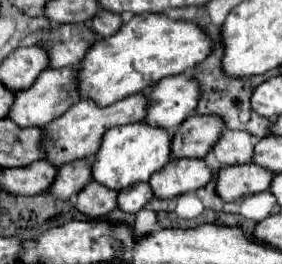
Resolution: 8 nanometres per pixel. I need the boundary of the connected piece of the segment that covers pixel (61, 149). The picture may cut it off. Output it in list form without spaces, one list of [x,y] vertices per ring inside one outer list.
[[[144,92],[128,96],[112,106],[98,106],[92,100],[80,100],[66,114],[62,114],[60,118],[56,118],[44,128],[42,146],[48,154],[46,160],[54,164],[56,168],[60,168],[62,164],[78,160],[78,158],[92,158],[92,154],[96,154],[96,150],[100,148],[100,138],[106,134],[106,130],[120,126],[120,124],[140,122],[146,118],[146,110],[148,110],[148,100]]]

